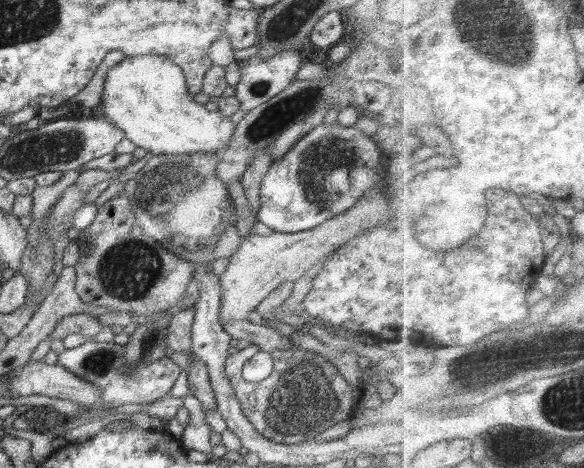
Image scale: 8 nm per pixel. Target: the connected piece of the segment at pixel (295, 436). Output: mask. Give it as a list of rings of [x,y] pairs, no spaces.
[[[248,344],[239,351],[229,354],[224,364],[224,373],[231,383],[234,395],[241,403],[242,413],[252,422],[252,427],[261,436],[273,443],[297,445],[312,438],[316,439],[320,432],[351,417],[352,407],[356,405],[354,386],[346,382],[344,375],[340,374],[340,370],[324,356],[311,355],[308,351],[298,348],[274,350],[271,353],[273,357],[272,373],[258,383],[250,383],[242,377],[242,369],[249,358],[259,350],[258,347]]]

